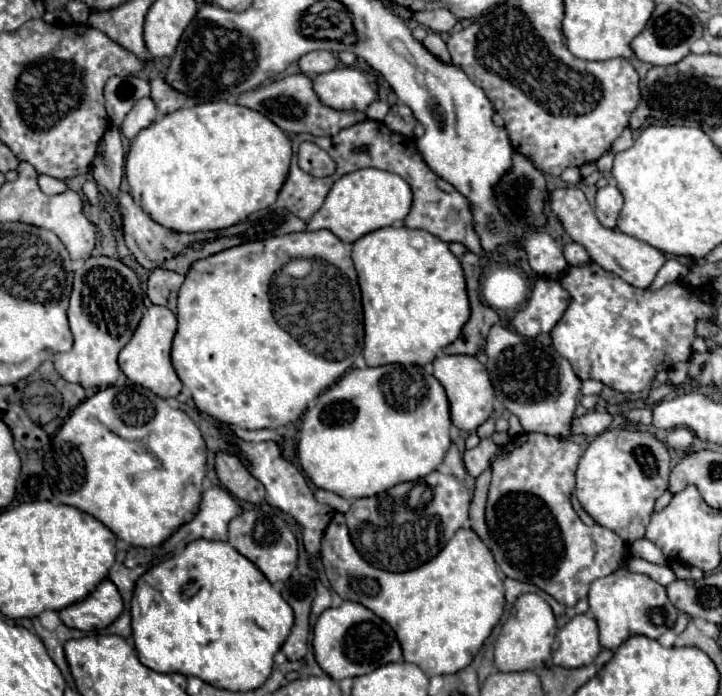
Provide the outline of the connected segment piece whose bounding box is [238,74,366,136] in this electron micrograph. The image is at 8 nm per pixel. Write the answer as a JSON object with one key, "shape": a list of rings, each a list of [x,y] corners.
{"shape":[[[292,74],[282,80],[264,84],[256,90],[244,92],[238,96],[238,104],[268,116],[284,132],[308,132],[314,136],[334,136],[342,128],[358,124],[360,120],[366,118],[364,112],[338,112],[338,110],[322,104],[312,88],[312,80],[306,74]]]}

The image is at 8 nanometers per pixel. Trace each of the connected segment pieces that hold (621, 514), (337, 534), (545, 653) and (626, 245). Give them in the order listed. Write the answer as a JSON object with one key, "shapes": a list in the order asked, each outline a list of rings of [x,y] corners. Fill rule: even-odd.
{"shapes":[[[[614,428],[596,436],[580,458],[576,470],[576,498],[582,508],[602,526],[632,542],[644,536],[654,502],[668,488],[670,456],[654,434]]],[[[336,512],[324,532],[320,556],[332,590],[344,600],[354,600],[364,604],[366,608],[376,612],[382,620],[386,620],[400,640],[404,660],[410,664],[418,664],[426,676],[456,674],[458,670],[466,668],[472,662],[472,658],[478,654],[478,648],[490,636],[492,628],[496,626],[496,622],[504,612],[504,584],[496,572],[494,556],[482,544],[478,534],[470,528],[468,530],[462,528],[460,532],[456,532],[456,536],[452,536],[452,540],[428,564],[422,564],[412,572],[386,572],[370,566],[358,554],[358,550],[350,540],[344,514]]],[[[534,592],[520,594],[510,610],[510,616],[502,624],[500,636],[496,638],[496,650],[494,650],[496,668],[500,672],[542,668],[550,656],[550,646],[552,646],[554,636],[556,636],[556,622],[554,622],[554,614],[552,614],[550,604]]],[[[562,188],[562,190],[556,190],[552,196],[552,210],[560,216],[562,220],[562,226],[566,228],[566,232],[570,234],[570,238],[578,244],[582,244],[590,258],[600,264],[604,270],[608,272],[614,272],[618,274],[624,282],[636,286],[636,288],[648,288],[652,284],[652,280],[656,278],[658,270],[666,264],[666,254],[660,252],[658,248],[642,242],[642,240],[636,240],[634,236],[628,236],[620,230],[610,230],[610,228],[604,228],[592,206],[588,204],[584,192],[580,188]]]]}

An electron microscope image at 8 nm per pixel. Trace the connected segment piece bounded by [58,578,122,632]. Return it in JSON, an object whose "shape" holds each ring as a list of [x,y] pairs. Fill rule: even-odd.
{"shape":[[[106,578],[84,600],[62,608],[58,614],[68,628],[92,632],[110,626],[120,616],[120,612],[122,598],[118,594],[118,588]]]}

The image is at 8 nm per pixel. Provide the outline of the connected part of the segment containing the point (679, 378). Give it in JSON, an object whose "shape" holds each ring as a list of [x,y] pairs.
{"shape":[[[688,362],[674,364],[674,366],[668,370],[670,385],[676,386],[676,384],[686,382],[686,380],[688,380],[688,368],[690,368],[690,364],[688,364]]]}

